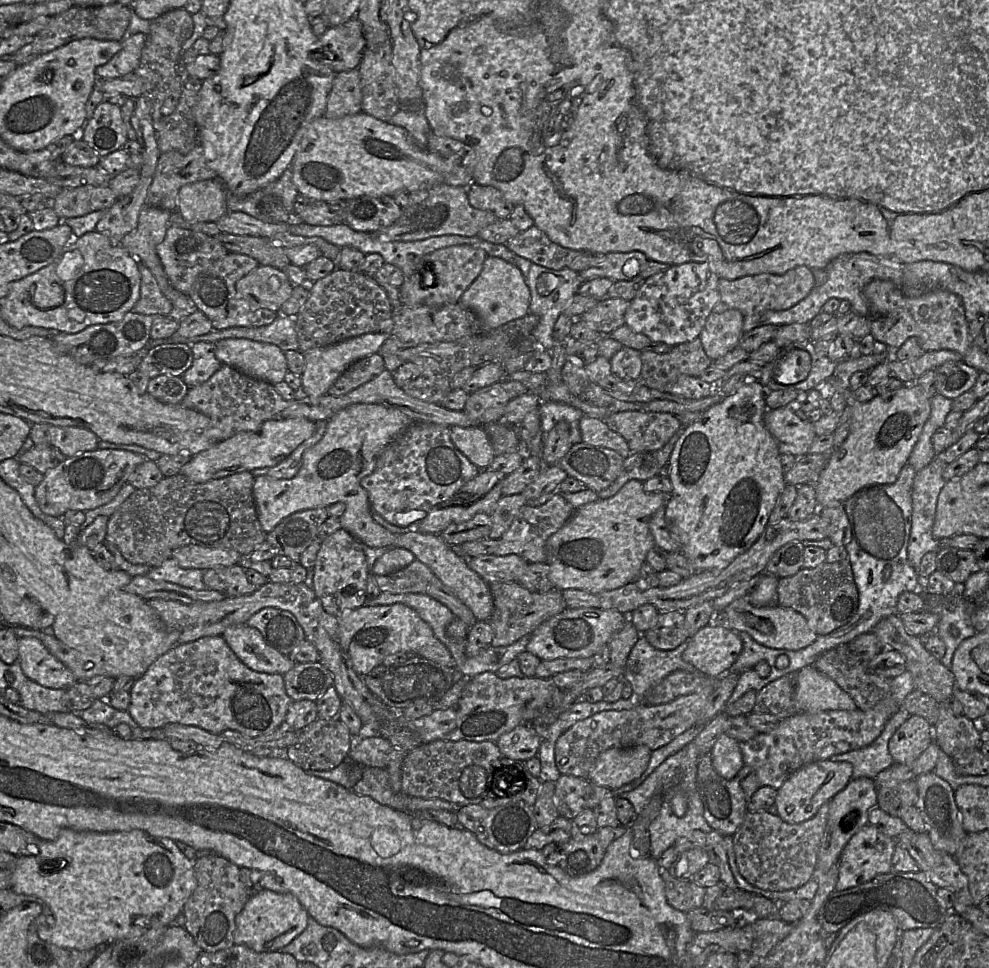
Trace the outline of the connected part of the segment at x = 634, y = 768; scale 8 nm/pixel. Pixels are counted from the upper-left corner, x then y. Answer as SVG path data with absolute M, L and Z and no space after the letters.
M645 745L608 749L598 756L588 780L612 790L620 788L644 773L651 753L651 749Z

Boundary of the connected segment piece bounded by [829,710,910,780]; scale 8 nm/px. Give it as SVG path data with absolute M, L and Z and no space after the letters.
M899 710L886 723L882 733L868 746L830 757L833 762L849 762L853 766L852 779L868 777L875 779L883 770L891 767L894 760L888 743L894 732L909 718L910 714Z

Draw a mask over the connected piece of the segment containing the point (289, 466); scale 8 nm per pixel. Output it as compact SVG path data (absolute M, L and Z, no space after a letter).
M316 421L316 430L311 437L302 442L280 463L272 467L258 468L250 471L254 477L267 475L277 479L293 478L301 468L304 452L315 445L324 436L327 429L327 421Z

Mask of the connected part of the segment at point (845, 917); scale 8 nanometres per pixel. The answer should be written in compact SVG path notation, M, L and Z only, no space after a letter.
M890 871L858 886L833 891L822 904L817 920L827 934L838 933L856 917L872 910L884 910L895 917L900 933L914 928L937 928L950 914L945 902L937 894L937 886L920 871Z

